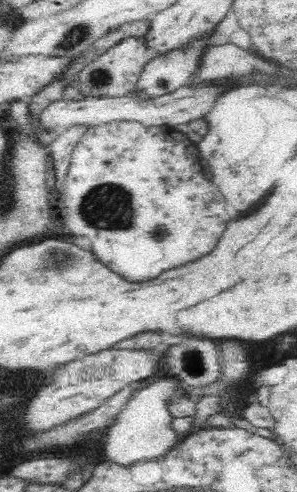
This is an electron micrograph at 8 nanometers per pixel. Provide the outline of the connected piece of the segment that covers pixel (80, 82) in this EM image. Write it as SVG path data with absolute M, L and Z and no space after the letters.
M128 34L102 52L93 62L77 70L77 88L89 97L129 97L134 95L144 68L155 57L144 35Z

